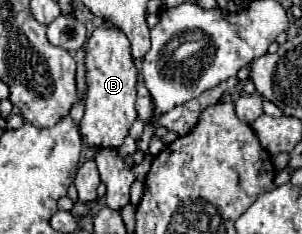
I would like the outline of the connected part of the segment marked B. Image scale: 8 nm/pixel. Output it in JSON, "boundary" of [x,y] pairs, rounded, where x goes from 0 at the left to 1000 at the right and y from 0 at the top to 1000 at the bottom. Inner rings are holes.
{"boundary":[[[361,103],[321,120],[288,179],[281,291],[288,291],[295,393],[288,393],[281,496],[262,521],[268,590],[301,641],[334,641],[334,632],[387,641],[401,632],[407,598],[427,573],[434,530],[454,504],[454,470],[447,470],[454,291],[427,231],[421,154],[401,128],[368,120]]]}

